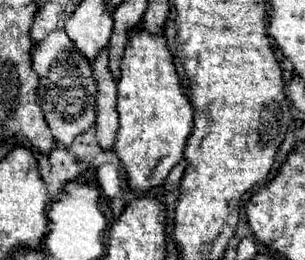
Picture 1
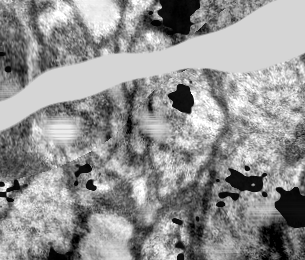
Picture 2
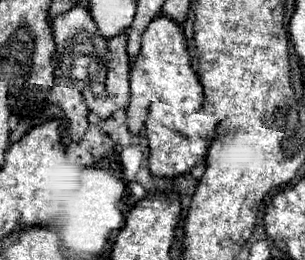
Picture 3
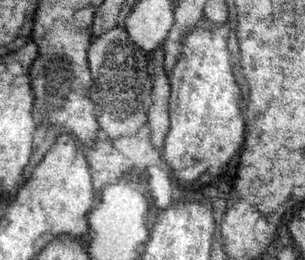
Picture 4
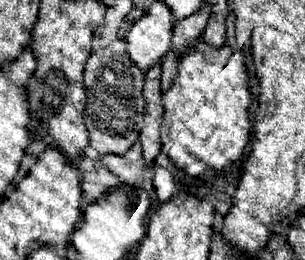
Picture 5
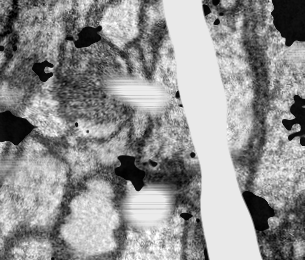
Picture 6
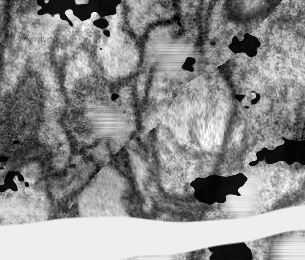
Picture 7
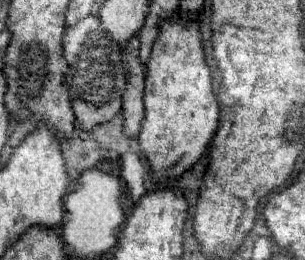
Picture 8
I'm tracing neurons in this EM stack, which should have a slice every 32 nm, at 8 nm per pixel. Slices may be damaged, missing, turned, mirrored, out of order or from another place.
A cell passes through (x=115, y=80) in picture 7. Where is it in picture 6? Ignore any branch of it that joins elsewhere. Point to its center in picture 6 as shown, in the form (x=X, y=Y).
(x=118, y=23)

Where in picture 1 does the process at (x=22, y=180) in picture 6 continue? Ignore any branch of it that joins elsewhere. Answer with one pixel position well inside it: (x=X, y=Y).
(x=12, y=209)

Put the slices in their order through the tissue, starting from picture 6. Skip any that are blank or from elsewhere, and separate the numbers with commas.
6, 5, 4, 8, 1, 2, 3, 7

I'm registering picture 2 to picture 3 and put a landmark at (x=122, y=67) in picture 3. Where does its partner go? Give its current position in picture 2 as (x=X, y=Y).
(x=121, y=110)

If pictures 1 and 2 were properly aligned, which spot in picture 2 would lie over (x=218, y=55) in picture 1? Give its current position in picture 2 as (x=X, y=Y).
(x=258, y=78)

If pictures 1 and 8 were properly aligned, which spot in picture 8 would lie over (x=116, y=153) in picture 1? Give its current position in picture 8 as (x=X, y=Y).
(x=138, y=146)

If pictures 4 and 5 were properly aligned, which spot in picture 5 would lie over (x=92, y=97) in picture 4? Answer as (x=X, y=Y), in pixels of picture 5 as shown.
(x=85, y=115)

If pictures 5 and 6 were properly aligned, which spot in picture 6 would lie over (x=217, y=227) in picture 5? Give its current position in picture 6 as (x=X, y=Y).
(x=187, y=235)

